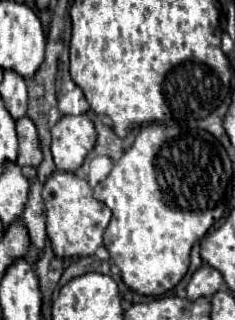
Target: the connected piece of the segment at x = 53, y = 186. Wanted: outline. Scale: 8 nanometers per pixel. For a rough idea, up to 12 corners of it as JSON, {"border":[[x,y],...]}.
{"border":[[45,180],[47,238],[55,256],[95,254],[111,210],[87,180]]}

